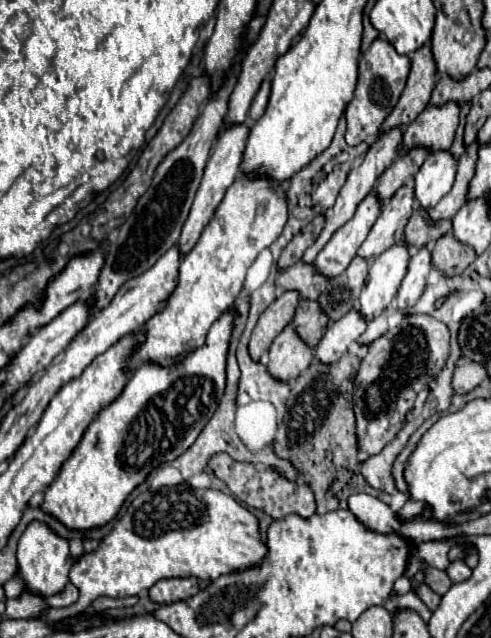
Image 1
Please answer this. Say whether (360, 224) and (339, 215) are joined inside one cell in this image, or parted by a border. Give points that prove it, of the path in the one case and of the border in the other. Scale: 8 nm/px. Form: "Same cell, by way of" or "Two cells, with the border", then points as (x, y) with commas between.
Two cells, with the border (313, 264), (317, 255), (333, 236), (333, 233), (339, 227), (343, 227), (347, 221), (350, 221), (359, 203), (367, 195), (373, 193)

